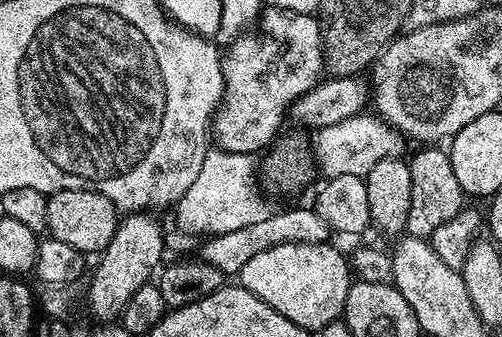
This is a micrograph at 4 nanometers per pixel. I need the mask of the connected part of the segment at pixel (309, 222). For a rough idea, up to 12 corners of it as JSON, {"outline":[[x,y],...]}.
{"outline":[[311,207],[288,208],[209,236],[199,259],[236,276],[255,254],[322,244],[330,229]]}

